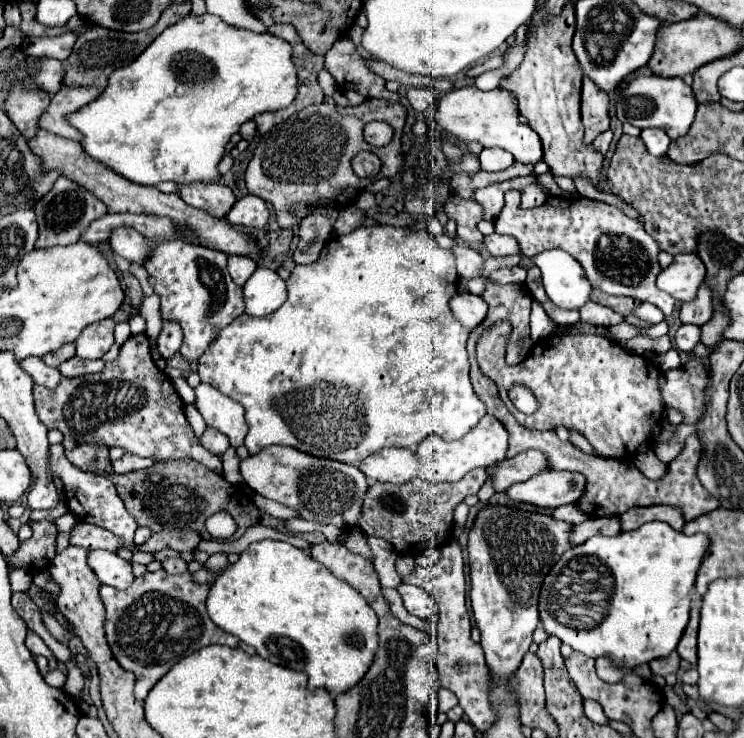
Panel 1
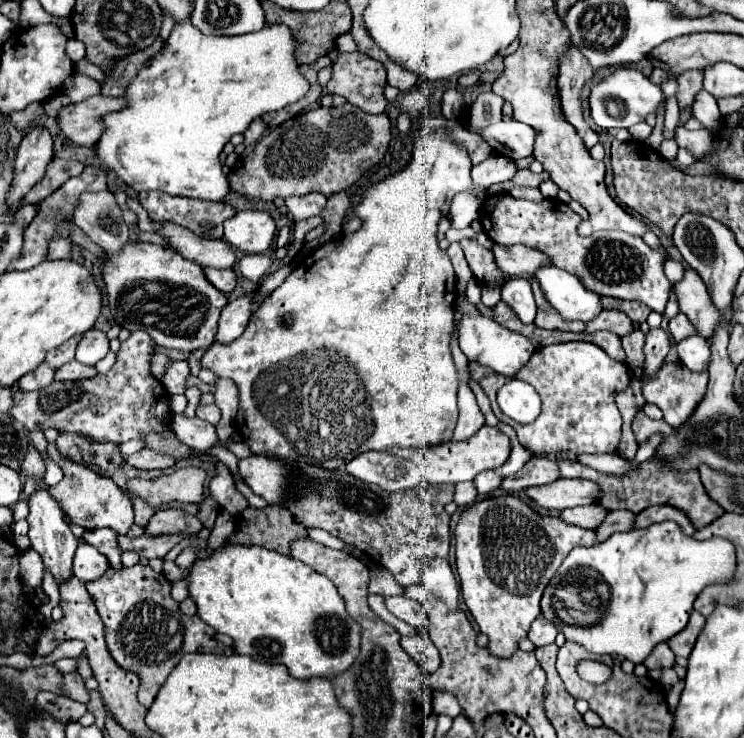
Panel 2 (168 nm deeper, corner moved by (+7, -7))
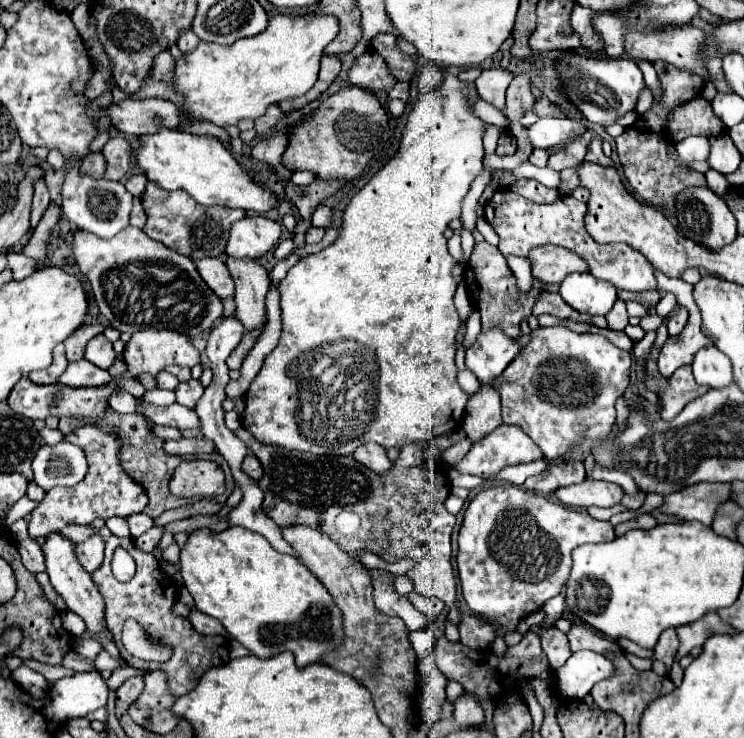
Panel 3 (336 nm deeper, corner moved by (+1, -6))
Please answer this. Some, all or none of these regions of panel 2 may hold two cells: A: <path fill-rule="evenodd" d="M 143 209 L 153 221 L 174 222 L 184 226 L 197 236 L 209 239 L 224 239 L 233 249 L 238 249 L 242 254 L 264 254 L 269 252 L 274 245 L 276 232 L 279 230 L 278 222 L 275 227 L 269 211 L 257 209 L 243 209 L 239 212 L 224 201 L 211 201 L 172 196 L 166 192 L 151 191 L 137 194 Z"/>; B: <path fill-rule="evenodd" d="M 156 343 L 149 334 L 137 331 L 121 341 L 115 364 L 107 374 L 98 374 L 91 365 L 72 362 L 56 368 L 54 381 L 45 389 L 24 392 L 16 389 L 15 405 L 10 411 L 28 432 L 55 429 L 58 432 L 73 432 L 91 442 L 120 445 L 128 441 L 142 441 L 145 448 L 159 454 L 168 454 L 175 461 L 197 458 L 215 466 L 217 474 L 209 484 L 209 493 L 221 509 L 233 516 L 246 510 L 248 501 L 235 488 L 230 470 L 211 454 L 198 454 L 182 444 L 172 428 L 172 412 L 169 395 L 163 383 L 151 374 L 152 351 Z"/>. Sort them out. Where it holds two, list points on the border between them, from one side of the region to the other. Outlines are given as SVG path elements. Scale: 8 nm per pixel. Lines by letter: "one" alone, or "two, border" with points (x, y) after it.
A: two, border (236, 211), (223, 223), (224, 238)
B: two, border (97, 374), (85, 379), (54, 381)

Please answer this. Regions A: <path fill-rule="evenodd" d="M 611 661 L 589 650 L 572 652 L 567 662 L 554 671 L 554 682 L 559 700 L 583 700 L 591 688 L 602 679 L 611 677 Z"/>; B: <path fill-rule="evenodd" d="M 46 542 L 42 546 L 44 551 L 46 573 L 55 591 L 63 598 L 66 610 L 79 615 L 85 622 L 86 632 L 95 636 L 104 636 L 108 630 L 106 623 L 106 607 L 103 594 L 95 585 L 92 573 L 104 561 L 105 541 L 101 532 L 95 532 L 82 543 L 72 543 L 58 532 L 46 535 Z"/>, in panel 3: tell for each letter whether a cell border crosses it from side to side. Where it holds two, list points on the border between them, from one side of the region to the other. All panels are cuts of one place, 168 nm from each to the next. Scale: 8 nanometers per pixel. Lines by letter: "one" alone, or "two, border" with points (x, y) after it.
A: one
B: two, border (75, 545), (74, 555), (76, 559), (91, 574)

